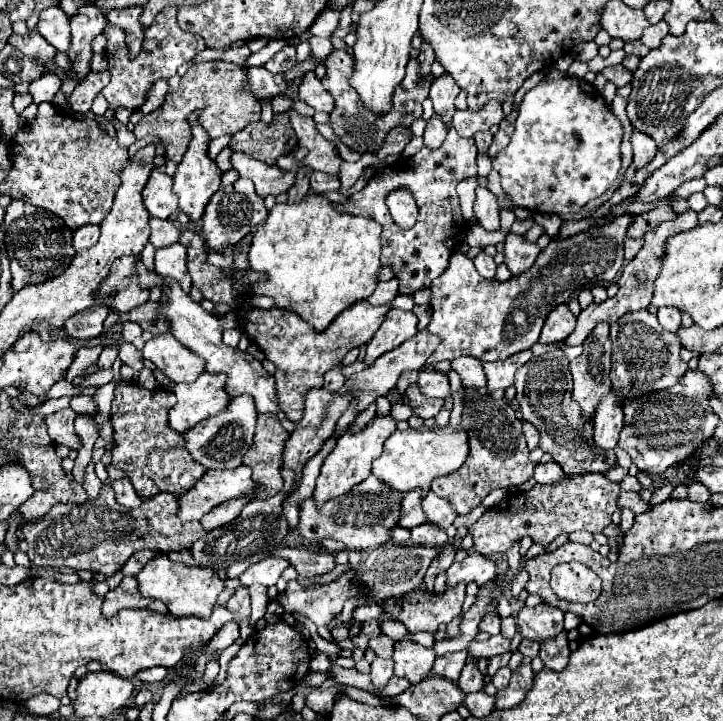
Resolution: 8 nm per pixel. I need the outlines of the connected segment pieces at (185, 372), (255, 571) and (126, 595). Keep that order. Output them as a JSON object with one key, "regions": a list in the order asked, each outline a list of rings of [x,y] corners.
{"regions":[[[[170,332],[148,340],[142,348],[142,356],[152,360],[172,382],[194,382],[204,370],[204,362],[198,356],[192,356],[182,344],[176,344]]],[[[276,556],[264,558],[264,560],[252,564],[252,566],[240,576],[240,582],[242,582],[244,586],[252,586],[252,584],[274,586],[286,566],[290,566],[290,562],[284,560],[284,558],[276,558]]],[[[122,578],[120,586],[106,594],[102,612],[104,612],[104,616],[110,618],[124,608],[146,608],[148,604],[150,604],[150,598],[140,596],[140,592],[136,588],[136,580],[134,578]]]]}

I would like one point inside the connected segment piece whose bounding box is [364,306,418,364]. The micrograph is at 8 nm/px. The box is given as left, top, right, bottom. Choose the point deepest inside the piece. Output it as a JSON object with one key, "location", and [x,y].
{"location":[399,325]}

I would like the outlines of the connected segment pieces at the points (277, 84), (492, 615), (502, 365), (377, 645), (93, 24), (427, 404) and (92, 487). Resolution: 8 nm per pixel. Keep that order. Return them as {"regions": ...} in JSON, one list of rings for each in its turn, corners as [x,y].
{"regions":[[[[248,68],[246,88],[250,88],[258,100],[264,100],[274,98],[276,94],[286,94],[288,86],[284,74],[270,74],[266,68]]],[[[486,612],[482,622],[480,622],[480,630],[488,632],[488,634],[500,634],[500,616],[498,616],[498,612]]],[[[518,352],[516,356],[512,356],[512,360],[504,360],[504,362],[486,362],[484,364],[484,372],[488,378],[486,388],[490,392],[494,390],[506,390],[514,384],[514,374],[516,370],[528,362],[532,358],[532,352]]],[[[388,636],[372,638],[372,640],[368,642],[368,648],[372,648],[378,658],[390,658],[390,656],[392,656],[392,648],[394,648],[394,640],[388,638]]],[[[88,2],[80,6],[78,14],[70,18],[72,24],[72,46],[68,50],[68,56],[72,60],[74,68],[74,80],[82,80],[90,72],[90,58],[92,58],[92,38],[104,30],[108,24],[106,14],[96,2]]],[[[416,384],[410,386],[410,406],[414,408],[418,418],[434,418],[440,412],[442,404],[444,404],[444,400],[420,396],[420,390],[416,388]]],[[[90,462],[88,468],[86,468],[86,482],[84,482],[84,488],[86,488],[86,492],[88,492],[90,498],[94,498],[94,496],[98,496],[98,494],[102,492],[102,484],[100,484],[98,476],[94,474],[94,464],[92,464],[92,462]]]]}

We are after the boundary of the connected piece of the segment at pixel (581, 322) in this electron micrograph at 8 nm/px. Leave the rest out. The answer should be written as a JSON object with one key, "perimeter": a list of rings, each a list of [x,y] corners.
{"perimeter":[[[686,210],[682,214],[676,214],[674,220],[668,220],[668,222],[660,222],[654,230],[650,230],[646,236],[644,236],[644,246],[642,250],[636,254],[634,260],[630,260],[622,274],[620,274],[620,280],[618,280],[618,292],[616,296],[604,300],[602,304],[592,304],[588,308],[584,308],[576,320],[576,328],[574,332],[564,340],[566,346],[578,346],[584,342],[584,338],[588,336],[588,332],[596,326],[596,322],[600,320],[606,320],[606,322],[616,322],[618,318],[622,318],[626,312],[634,312],[634,310],[644,310],[650,306],[650,300],[652,300],[652,280],[656,280],[656,272],[660,272],[660,252],[664,250],[664,244],[666,244],[666,238],[668,236],[674,236],[674,234],[680,234],[680,232],[686,232],[686,230],[692,230],[698,226],[698,214],[694,210]]]}

